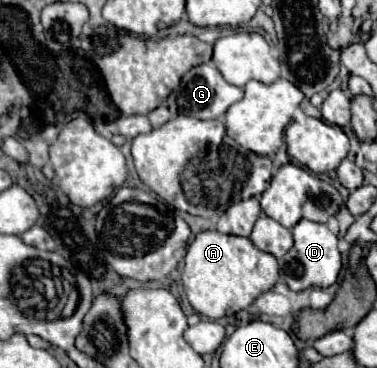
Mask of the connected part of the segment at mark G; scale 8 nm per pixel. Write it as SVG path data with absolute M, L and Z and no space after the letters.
M212 63L192 67L182 77L176 91L178 113L188 113L196 119L224 117L228 107L242 97L244 91L236 85L230 85Z

